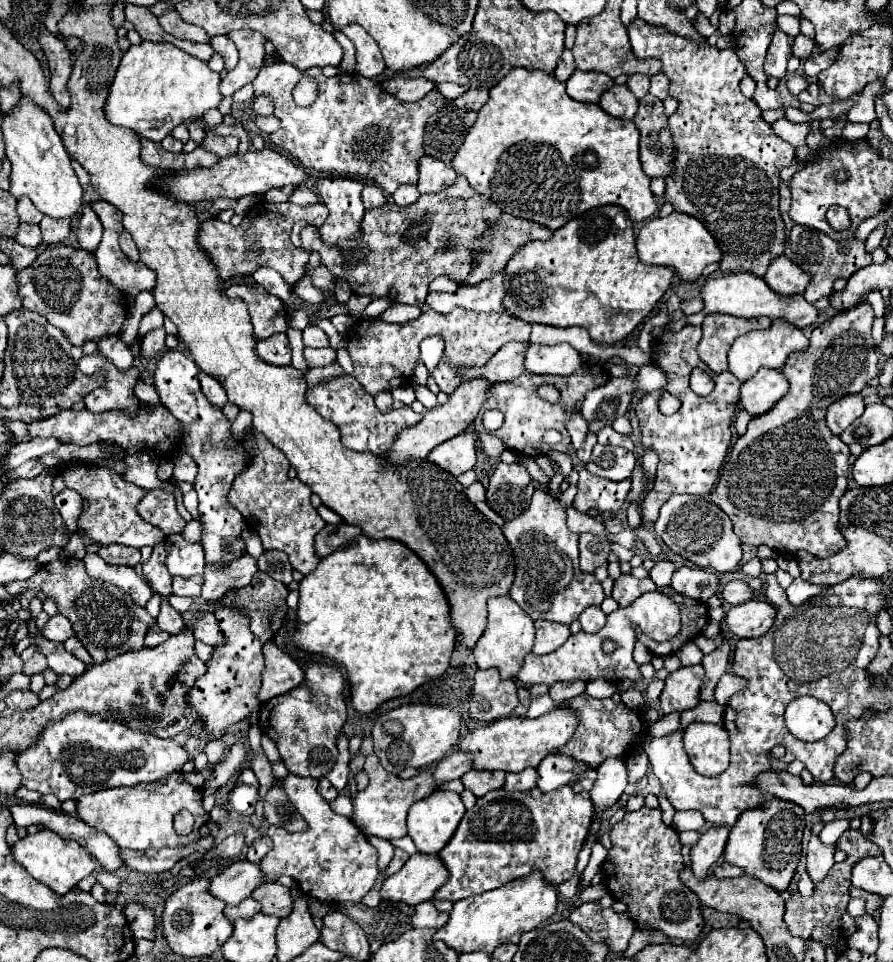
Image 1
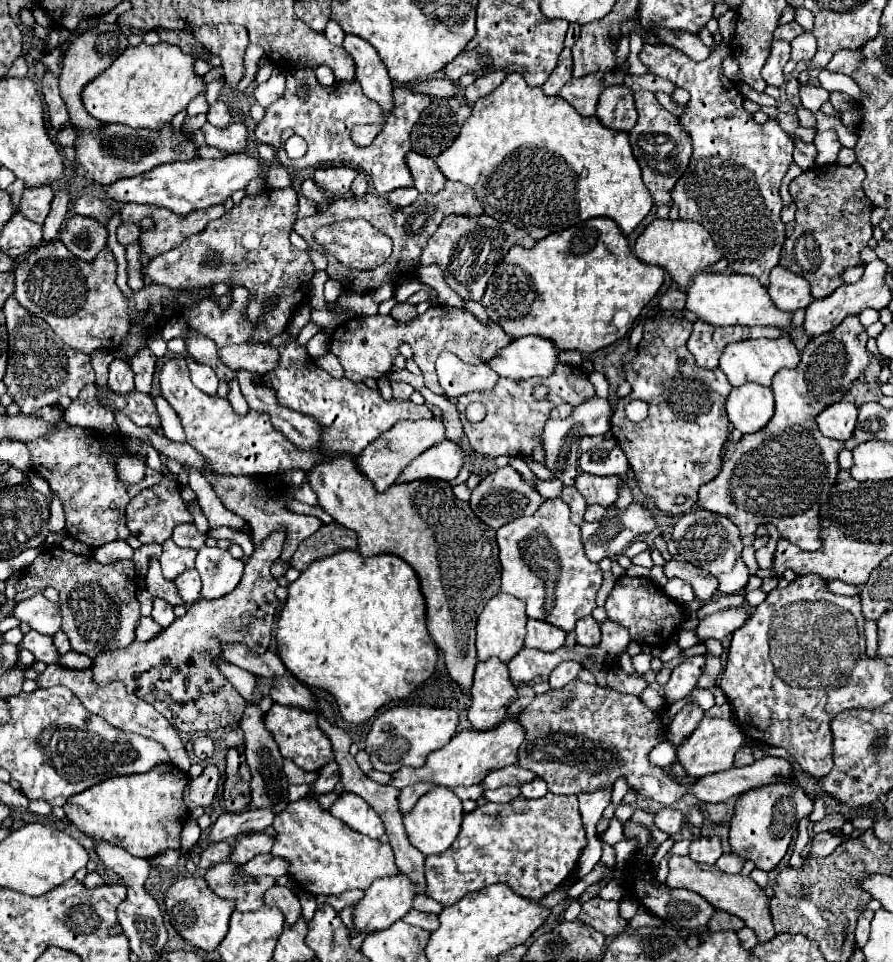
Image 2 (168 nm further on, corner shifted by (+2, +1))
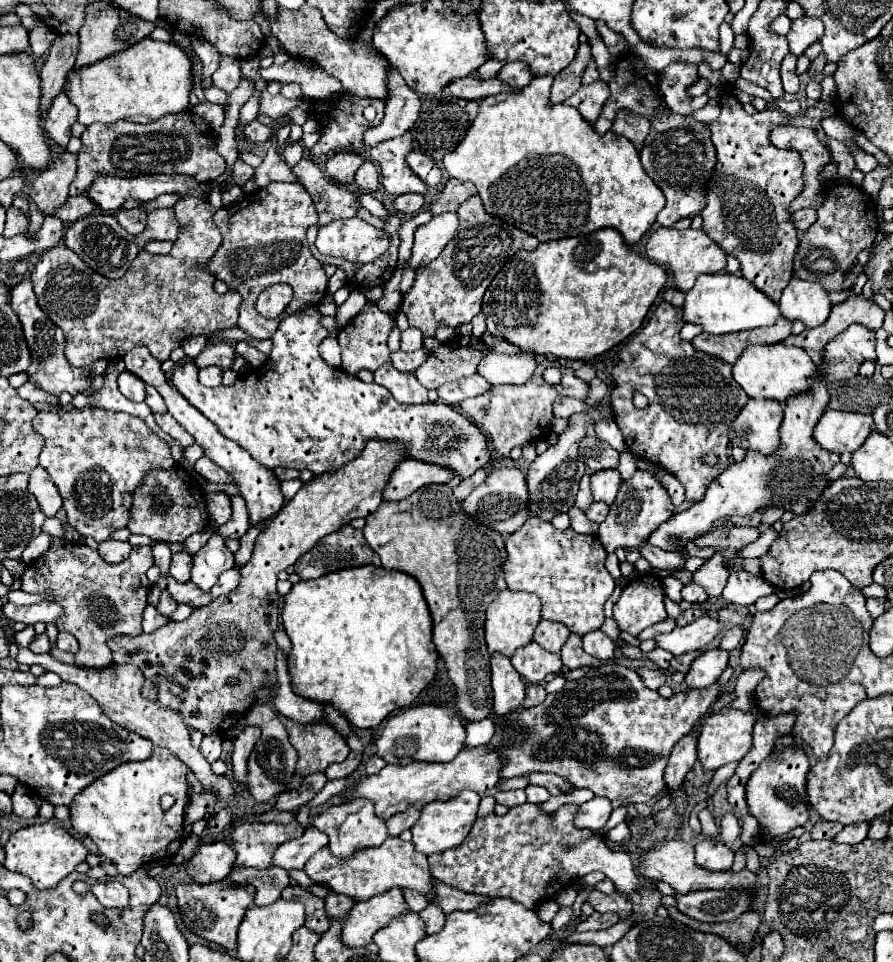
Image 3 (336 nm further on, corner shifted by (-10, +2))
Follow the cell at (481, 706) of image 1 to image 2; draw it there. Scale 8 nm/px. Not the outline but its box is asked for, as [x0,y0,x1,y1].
[467,657,517,731]

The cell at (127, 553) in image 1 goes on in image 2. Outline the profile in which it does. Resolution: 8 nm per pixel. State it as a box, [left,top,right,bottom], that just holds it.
[93,541,135,563]

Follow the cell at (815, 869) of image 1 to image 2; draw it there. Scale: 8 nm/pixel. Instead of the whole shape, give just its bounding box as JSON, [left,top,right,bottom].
[809,833,843,859]

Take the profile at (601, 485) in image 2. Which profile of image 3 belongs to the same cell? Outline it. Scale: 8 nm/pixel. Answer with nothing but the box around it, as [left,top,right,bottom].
[591,470,621,504]

